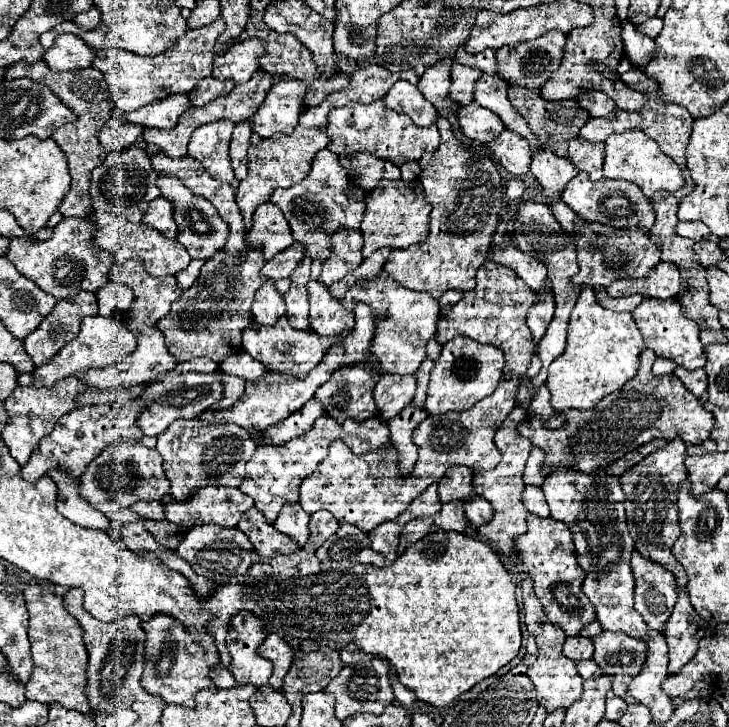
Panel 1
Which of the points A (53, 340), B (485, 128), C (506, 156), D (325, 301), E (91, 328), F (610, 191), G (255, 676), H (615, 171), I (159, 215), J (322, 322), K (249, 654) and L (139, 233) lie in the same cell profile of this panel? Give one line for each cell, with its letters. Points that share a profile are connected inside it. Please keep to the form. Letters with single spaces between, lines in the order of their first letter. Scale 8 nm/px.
A
B
C
D J
E
F
G K
H
I
L

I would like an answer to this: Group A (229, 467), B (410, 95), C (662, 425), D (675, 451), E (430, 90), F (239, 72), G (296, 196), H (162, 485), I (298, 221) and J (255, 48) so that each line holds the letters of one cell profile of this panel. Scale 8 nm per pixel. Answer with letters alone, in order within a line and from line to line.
A
B
C
D
E
F J
G I
H

